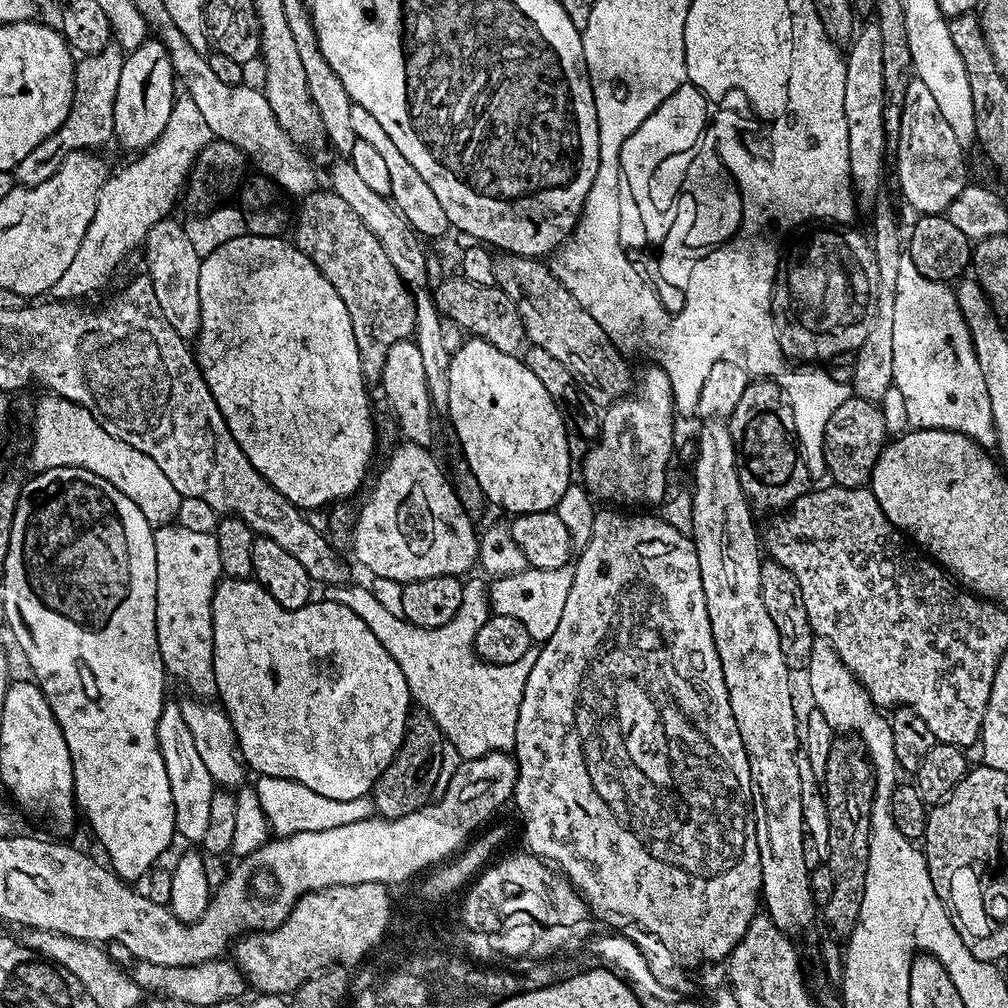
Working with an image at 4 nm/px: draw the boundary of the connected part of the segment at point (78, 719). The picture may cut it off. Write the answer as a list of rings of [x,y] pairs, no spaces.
[[[58,466],[45,468],[35,473],[33,480],[25,479],[17,508],[14,510],[13,528],[10,530],[9,552],[6,554],[5,574],[2,583],[5,586],[4,620],[12,631],[18,647],[24,651],[24,660],[33,672],[35,683],[39,684],[54,718],[70,746],[70,762],[74,766],[74,790],[77,809],[88,819],[94,835],[104,847],[107,863],[113,872],[125,882],[137,882],[155,865],[161,854],[174,844],[176,819],[174,818],[174,798],[170,794],[170,778],[166,774],[166,762],[158,746],[158,718],[162,714],[164,697],[164,670],[162,655],[159,654],[158,638],[155,628],[155,590],[157,589],[157,563],[155,561],[154,526],[146,522],[142,510],[134,506],[122,490],[118,490],[106,478],[98,478],[85,468]]]

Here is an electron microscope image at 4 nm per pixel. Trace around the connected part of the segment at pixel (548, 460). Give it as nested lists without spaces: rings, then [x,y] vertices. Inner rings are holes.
[[[468,338],[451,353],[450,406],[447,419],[460,439],[464,451],[463,463],[467,465],[478,486],[484,491],[489,505],[497,504],[511,514],[521,512],[551,512],[566,494],[573,479],[574,461],[570,451],[570,432],[565,427],[564,416],[555,406],[538,377],[524,365],[520,356],[502,354],[498,346],[479,338]]]

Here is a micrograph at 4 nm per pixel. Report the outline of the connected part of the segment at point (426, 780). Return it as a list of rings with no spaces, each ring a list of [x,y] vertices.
[[[416,710],[408,717],[408,727],[404,730],[404,737],[396,756],[382,770],[371,790],[374,808],[381,817],[393,820],[402,818],[406,814],[414,814],[419,808],[425,808],[432,803],[431,794],[441,773],[443,750],[446,745],[444,735],[430,718],[430,714],[423,710]]]

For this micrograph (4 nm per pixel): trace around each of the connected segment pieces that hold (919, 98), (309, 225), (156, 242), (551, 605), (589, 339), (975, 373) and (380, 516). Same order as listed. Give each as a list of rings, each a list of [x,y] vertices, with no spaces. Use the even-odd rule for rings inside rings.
[[[914,78],[910,86],[906,86],[904,107],[900,109],[900,141],[898,150],[894,153],[896,160],[896,180],[900,183],[900,192],[904,200],[916,211],[916,214],[944,214],[947,213],[950,202],[962,194],[962,190],[970,183],[968,164],[964,161],[965,149],[960,146],[958,139],[950,130],[949,123],[942,118],[938,105],[934,102],[930,89],[924,82]]]
[[[317,190],[299,201],[300,213],[296,216],[294,243],[318,270],[338,290],[338,298],[346,302],[350,310],[350,322],[354,326],[354,338],[358,342],[358,354],[362,362],[364,379],[379,381],[386,354],[394,342],[409,339],[415,330],[415,303],[408,290],[386,256],[378,238],[331,190]]]
[[[162,219],[149,230],[142,245],[142,253],[148,263],[146,275],[154,282],[154,298],[158,298],[158,306],[162,306],[162,318],[166,318],[168,325],[185,342],[192,342],[200,332],[198,274],[202,258],[190,243],[187,227],[172,219]]]
[[[568,566],[554,570],[527,567],[520,573],[493,579],[488,590],[491,611],[522,622],[533,642],[548,640],[550,634],[558,630],[558,621],[566,607],[566,597],[570,595],[572,574],[573,569]]]
[[[511,254],[497,255],[494,278],[496,287],[506,294],[506,298],[510,298],[510,302],[514,302],[514,306],[518,306],[525,337],[533,345],[542,347],[552,357],[558,358],[558,361],[570,370],[578,386],[585,392],[585,397],[590,398],[590,402],[596,404],[597,409],[603,410],[614,401],[625,399],[633,391],[634,376],[632,380],[632,372],[624,361],[625,353],[616,347],[615,342],[606,334],[606,330],[602,330],[602,326],[594,322],[594,318],[590,318],[590,314],[582,310],[582,306],[578,306],[574,294],[570,294],[570,290],[566,290],[566,286],[558,282],[551,267],[543,259]]]
[[[904,254],[899,263],[897,294],[894,302],[894,387],[902,394],[902,399],[906,402],[906,418],[909,429],[933,428],[934,430],[946,430],[947,432],[957,432],[963,436],[969,436],[977,444],[987,445],[990,440],[990,417],[988,414],[988,403],[990,394],[986,394],[986,381],[982,379],[982,370],[978,367],[978,358],[974,354],[974,346],[970,338],[968,323],[962,318],[960,307],[956,302],[955,291],[943,280],[931,280],[926,278],[926,274],[918,274],[912,259]]]
[[[411,442],[401,443],[399,446],[391,449],[392,457],[384,464],[384,469],[380,472],[380,477],[376,480],[376,485],[372,488],[372,493],[368,496],[368,501],[364,504],[364,509],[356,512],[356,527],[352,529],[352,538],[350,541],[351,551],[356,551],[356,556],[360,559],[360,564],[364,568],[369,568],[376,576],[381,576],[384,580],[400,580],[407,582],[410,580],[421,580],[422,578],[438,578],[439,576],[458,576],[463,577],[464,572],[468,572],[477,563],[480,541],[478,539],[478,528],[472,525],[473,517],[463,508],[459,500],[459,494],[456,492],[453,481],[446,473],[440,469],[440,464],[434,457],[428,453],[429,449],[423,444],[413,444]]]

